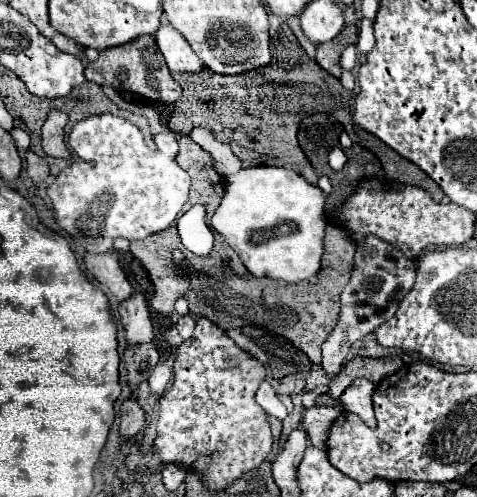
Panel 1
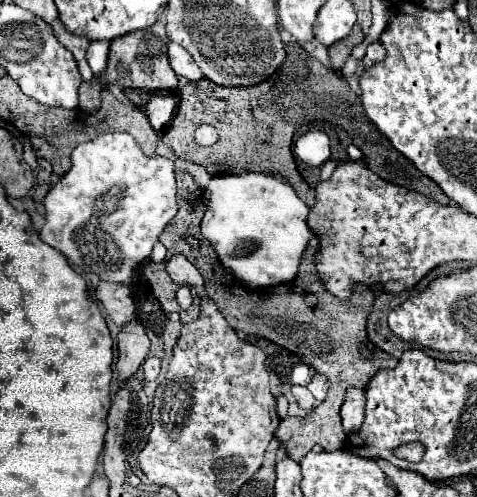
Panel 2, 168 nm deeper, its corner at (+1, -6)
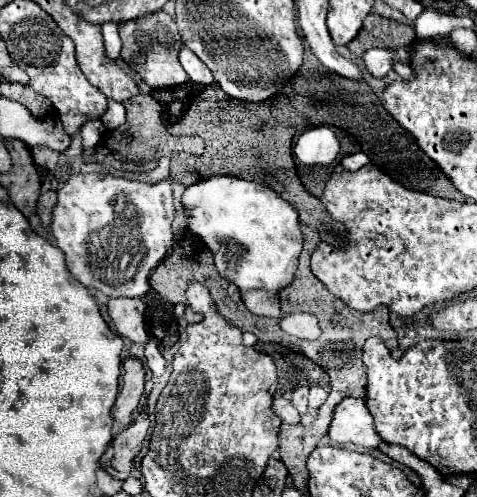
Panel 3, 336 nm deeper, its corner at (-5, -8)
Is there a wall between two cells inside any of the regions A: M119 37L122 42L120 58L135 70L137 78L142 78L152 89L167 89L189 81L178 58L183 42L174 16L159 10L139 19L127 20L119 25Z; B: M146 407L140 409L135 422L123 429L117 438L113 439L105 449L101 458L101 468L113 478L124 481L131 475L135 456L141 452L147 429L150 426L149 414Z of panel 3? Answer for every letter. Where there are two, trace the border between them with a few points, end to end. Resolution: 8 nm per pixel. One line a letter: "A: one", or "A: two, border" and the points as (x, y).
A: one
B: one

